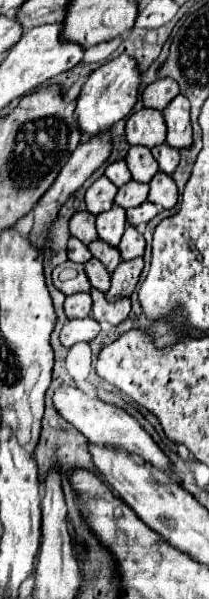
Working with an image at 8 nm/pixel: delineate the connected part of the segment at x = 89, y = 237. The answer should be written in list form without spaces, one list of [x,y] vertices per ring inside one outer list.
[[[79,211],[71,217],[69,223],[69,231],[73,237],[77,237],[79,241],[83,241],[85,245],[89,245],[91,241],[97,241],[97,231],[95,231],[95,217],[87,211]]]

